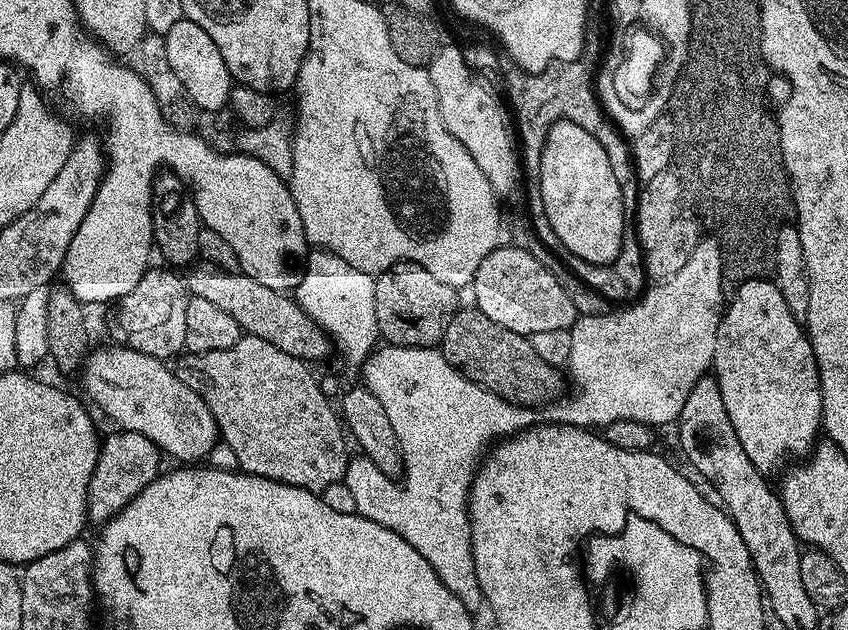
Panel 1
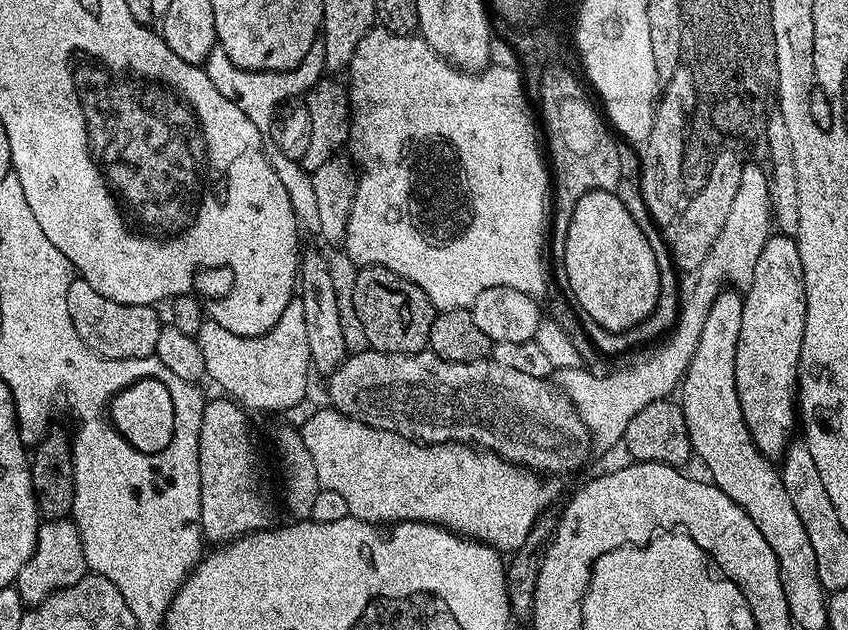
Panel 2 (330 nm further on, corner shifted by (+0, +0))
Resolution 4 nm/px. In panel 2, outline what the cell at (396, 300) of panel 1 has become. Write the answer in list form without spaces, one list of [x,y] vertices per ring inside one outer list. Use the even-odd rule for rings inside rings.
[[[364,266],[352,284],[352,308],[368,339],[367,347],[377,352],[422,352],[428,348],[430,326],[437,308],[414,282],[385,268]]]

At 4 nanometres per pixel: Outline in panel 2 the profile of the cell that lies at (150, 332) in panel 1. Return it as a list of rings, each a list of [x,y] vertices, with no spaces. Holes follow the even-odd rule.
[[[74,278],[70,282],[70,290],[66,290],[66,310],[70,310],[70,322],[74,322],[78,338],[82,338],[90,350],[108,360],[146,358],[156,351],[162,319],[153,305],[107,300],[98,294],[98,290],[94,290],[94,286],[90,286],[90,282]]]

